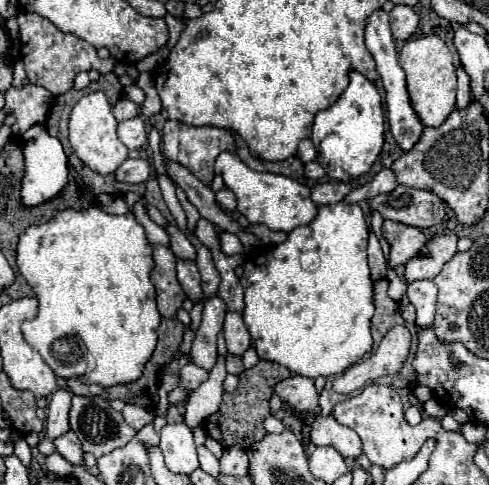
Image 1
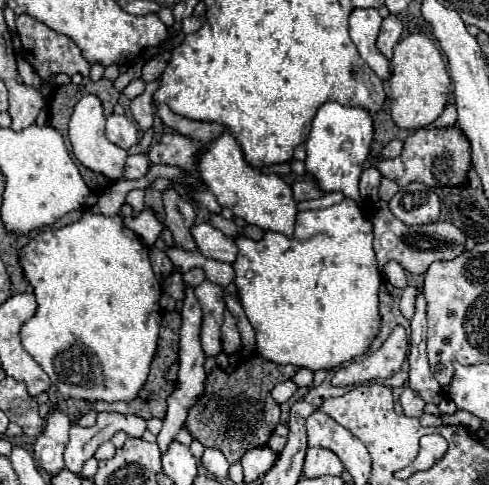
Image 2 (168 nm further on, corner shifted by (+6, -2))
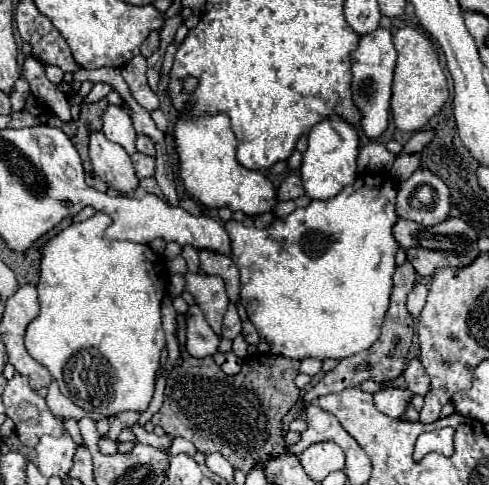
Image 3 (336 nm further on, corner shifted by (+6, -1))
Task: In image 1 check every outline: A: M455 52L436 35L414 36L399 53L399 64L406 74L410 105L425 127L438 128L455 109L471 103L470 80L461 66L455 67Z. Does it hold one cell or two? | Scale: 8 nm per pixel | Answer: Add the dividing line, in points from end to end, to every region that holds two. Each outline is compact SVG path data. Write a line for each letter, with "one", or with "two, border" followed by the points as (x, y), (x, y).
A: two, border (457, 67), (456, 88), (455, 108)

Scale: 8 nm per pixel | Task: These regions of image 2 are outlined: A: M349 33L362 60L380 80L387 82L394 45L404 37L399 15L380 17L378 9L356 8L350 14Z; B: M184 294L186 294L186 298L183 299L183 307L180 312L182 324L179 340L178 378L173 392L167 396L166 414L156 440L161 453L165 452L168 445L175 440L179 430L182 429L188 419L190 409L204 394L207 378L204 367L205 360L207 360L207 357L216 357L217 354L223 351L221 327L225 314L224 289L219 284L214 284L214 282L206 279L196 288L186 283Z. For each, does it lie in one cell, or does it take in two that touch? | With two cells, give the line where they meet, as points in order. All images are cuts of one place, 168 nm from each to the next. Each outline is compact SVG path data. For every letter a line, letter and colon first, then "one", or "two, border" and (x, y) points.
A: two, border (383, 17), (376, 44), (389, 59)
B: two, border (194, 288), (193, 292), (202, 313), (198, 339), (201, 349), (207, 356)

